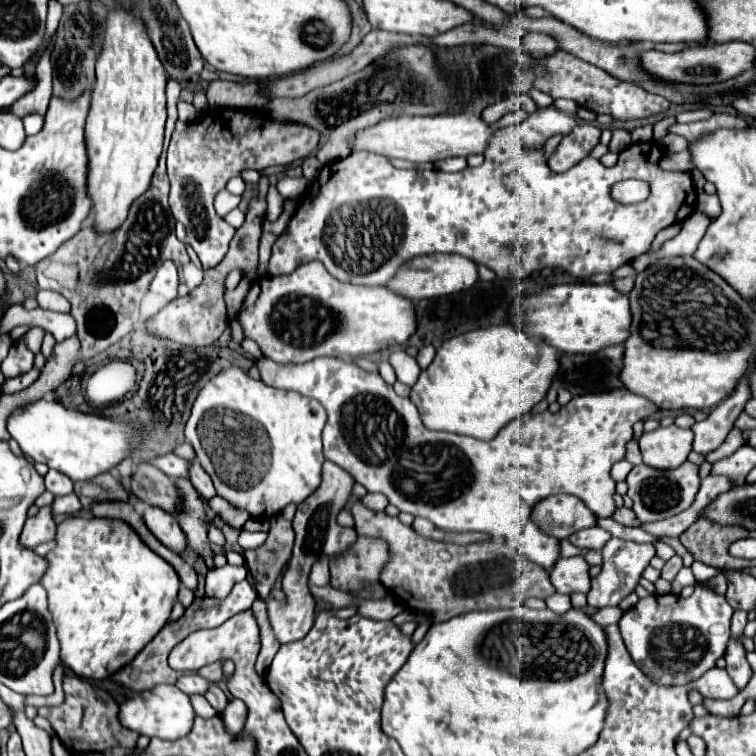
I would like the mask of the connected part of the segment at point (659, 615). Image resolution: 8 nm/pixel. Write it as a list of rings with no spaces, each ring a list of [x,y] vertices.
[[[701,583],[691,597],[649,595],[623,613],[619,621],[621,637],[633,661],[657,685],[683,685],[699,679],[723,657],[729,643],[729,621],[733,609],[723,595],[711,593]]]

